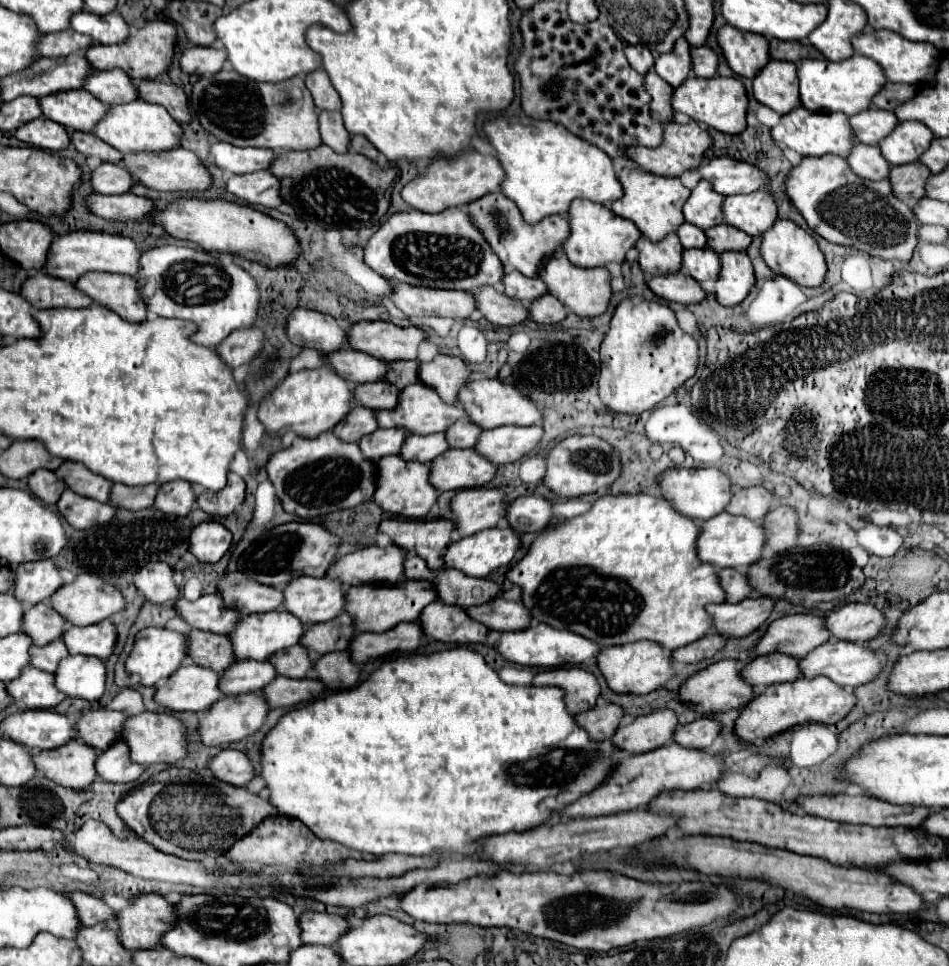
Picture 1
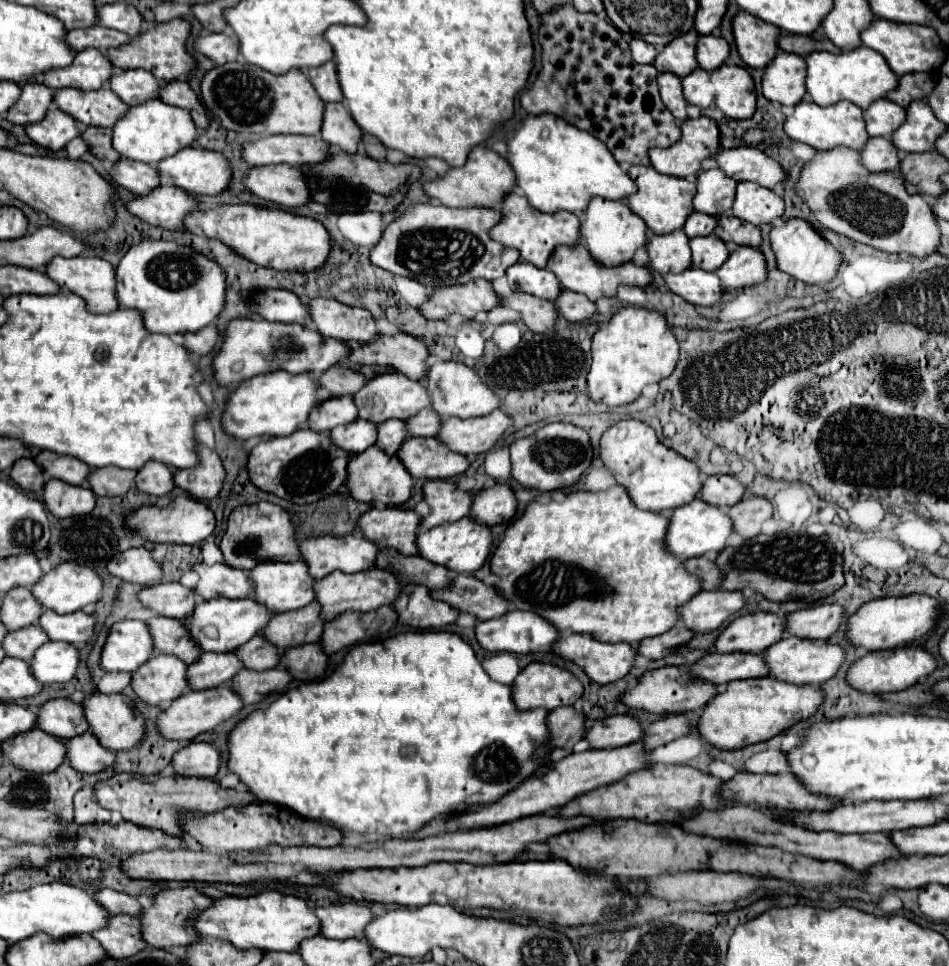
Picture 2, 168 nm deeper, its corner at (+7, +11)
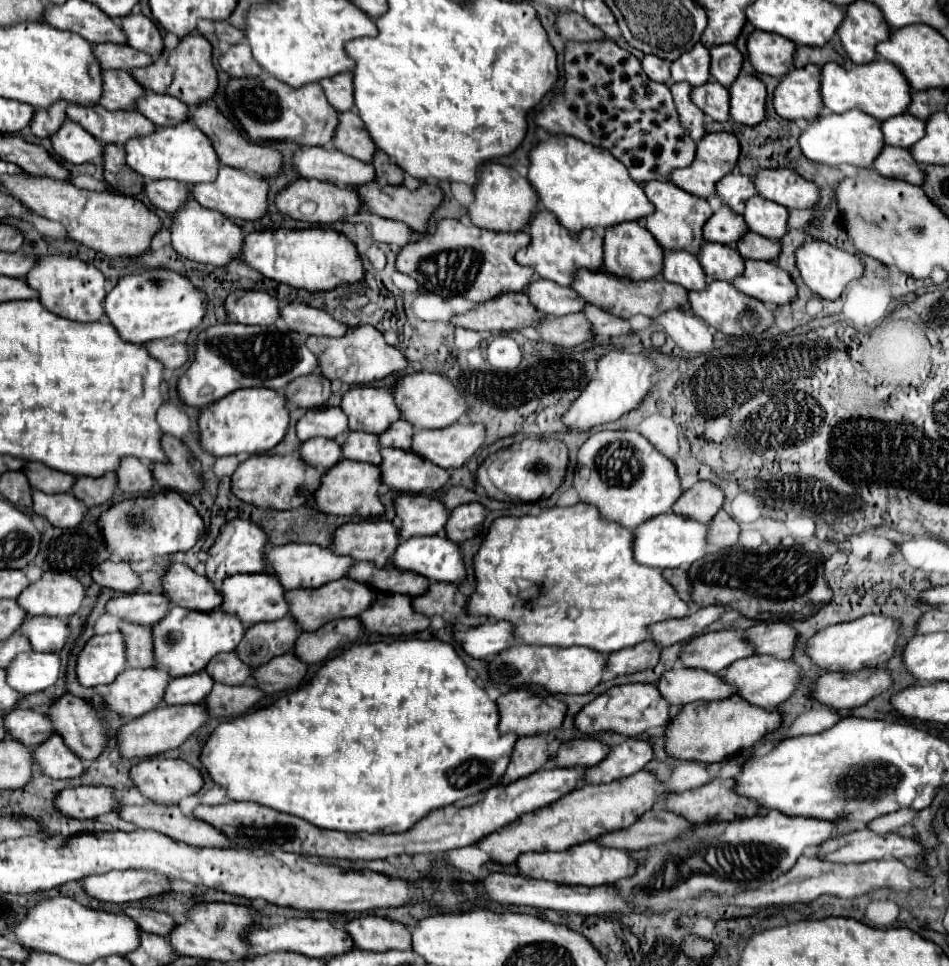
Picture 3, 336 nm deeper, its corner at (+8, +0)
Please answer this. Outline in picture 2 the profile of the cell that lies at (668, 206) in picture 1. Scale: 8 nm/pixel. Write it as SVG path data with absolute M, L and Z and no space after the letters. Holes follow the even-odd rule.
M630 166L628 176L638 186L638 192L626 198L628 206L636 216L640 216L646 222L646 226L654 234L668 234L672 230L682 228L682 224L686 222L686 216L694 212L694 208L690 208L690 200L694 198L694 192L696 192L694 182L688 182L686 178L660 174L652 166Z

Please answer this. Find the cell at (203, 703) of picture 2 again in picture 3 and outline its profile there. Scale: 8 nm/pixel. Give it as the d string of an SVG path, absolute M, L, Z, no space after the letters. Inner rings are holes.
M159 705L147 715L135 717L117 731L117 749L121 757L153 757L179 747L209 719L203 705Z

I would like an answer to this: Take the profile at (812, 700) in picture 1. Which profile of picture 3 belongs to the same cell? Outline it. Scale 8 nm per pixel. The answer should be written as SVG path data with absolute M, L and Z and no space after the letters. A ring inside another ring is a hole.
M727 697L721 701L693 701L687 703L665 727L665 753L673 759L689 759L701 763L723 761L725 757L755 745L765 733L781 725L781 715L775 709L751 707L741 697Z

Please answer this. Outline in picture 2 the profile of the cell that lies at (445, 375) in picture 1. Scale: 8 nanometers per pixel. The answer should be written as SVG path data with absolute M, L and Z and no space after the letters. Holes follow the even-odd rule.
M400 332L398 336L382 336L382 340L374 340L374 344L346 344L350 348L348 362L352 364L382 364L396 368L412 380L428 378L430 366L426 362L430 348L420 338Z

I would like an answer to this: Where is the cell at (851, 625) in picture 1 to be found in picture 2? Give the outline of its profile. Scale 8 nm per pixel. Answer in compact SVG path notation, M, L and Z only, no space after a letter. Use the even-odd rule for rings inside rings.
M818 604L792 614L786 614L790 624L790 636L802 636L808 640L828 640L842 624L844 608L838 604Z

